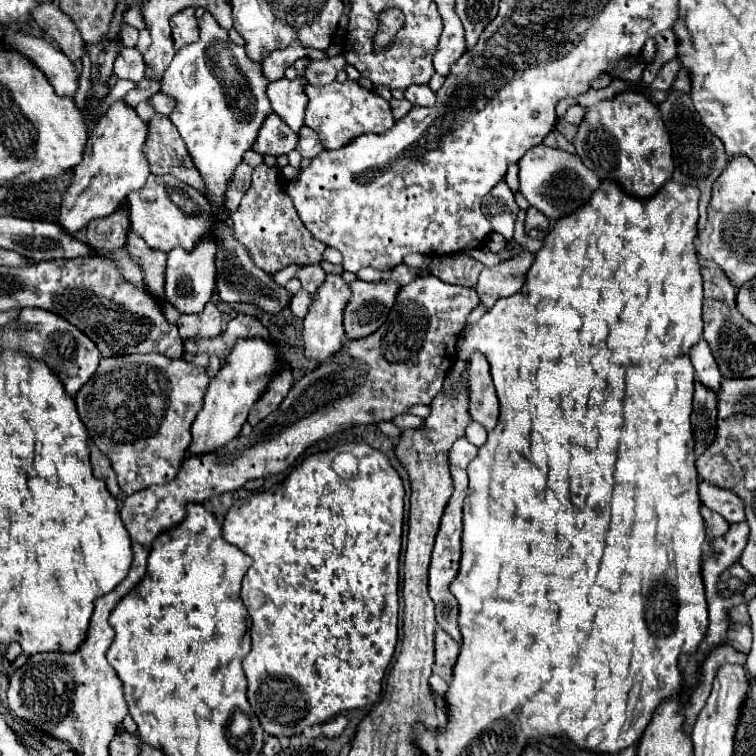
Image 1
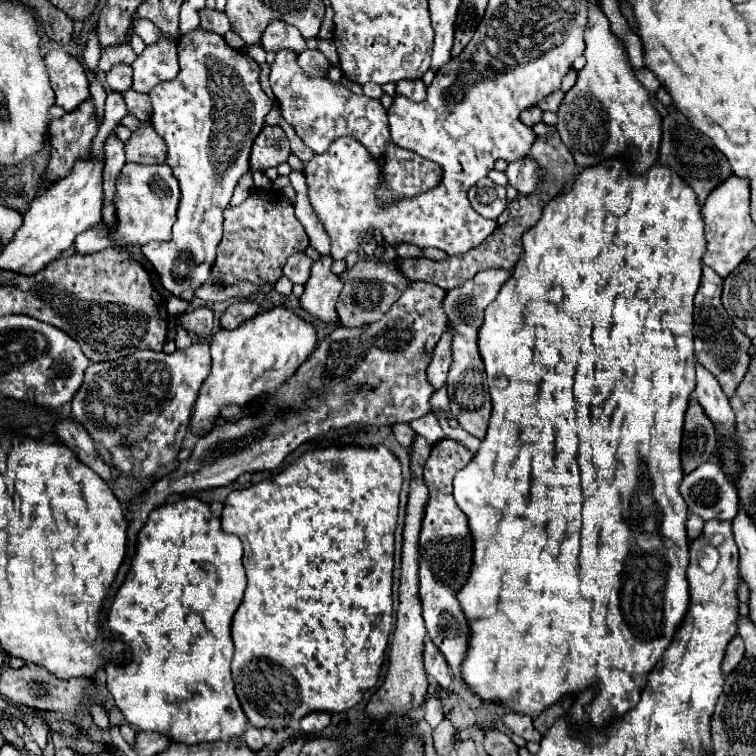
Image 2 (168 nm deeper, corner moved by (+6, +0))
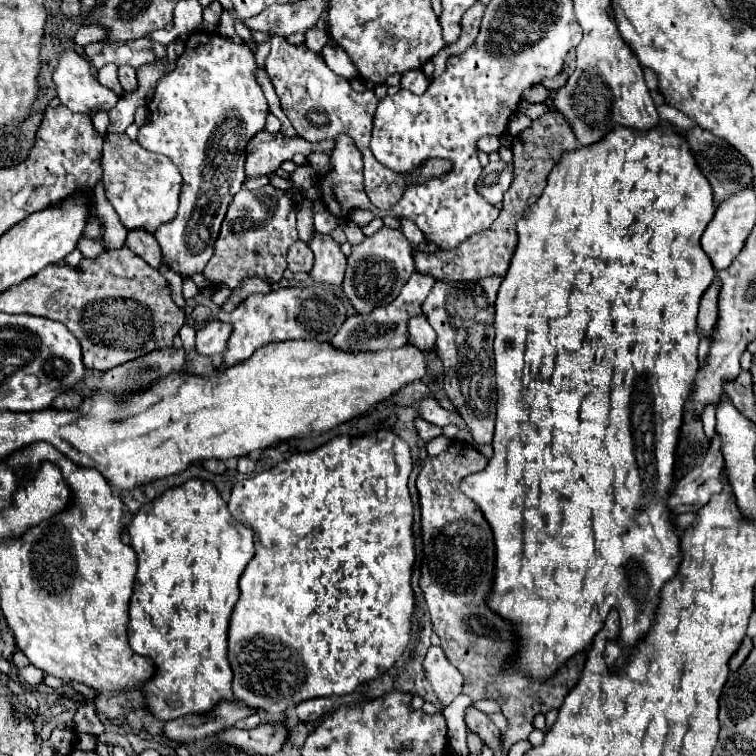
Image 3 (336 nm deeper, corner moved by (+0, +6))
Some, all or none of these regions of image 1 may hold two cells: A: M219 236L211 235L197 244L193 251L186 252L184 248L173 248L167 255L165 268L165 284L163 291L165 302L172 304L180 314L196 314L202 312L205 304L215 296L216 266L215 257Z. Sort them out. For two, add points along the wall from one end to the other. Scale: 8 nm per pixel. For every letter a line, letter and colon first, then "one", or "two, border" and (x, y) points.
A: one

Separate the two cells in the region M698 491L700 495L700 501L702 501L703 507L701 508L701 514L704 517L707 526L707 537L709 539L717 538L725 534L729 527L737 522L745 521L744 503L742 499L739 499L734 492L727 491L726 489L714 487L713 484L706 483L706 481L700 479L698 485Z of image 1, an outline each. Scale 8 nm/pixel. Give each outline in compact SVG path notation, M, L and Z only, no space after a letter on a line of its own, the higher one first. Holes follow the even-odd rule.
M701 479L698 491L703 506L718 512L731 525L745 521L743 500L739 499L734 492L714 487L713 484L706 483Z
M707 506L701 508L701 514L704 517L707 526L707 537L709 539L717 538L725 534L731 524L725 518L720 516L718 512L710 510Z

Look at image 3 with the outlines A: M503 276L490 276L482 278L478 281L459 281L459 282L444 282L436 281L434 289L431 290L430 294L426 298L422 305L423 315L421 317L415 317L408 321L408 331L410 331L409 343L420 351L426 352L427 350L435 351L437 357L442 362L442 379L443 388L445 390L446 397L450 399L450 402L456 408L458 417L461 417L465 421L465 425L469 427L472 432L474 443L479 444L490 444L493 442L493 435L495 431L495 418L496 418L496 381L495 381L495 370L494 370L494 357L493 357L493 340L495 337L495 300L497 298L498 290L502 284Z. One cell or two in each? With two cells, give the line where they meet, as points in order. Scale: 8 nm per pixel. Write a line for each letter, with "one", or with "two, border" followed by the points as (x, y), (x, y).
A: two, border (422, 316), (434, 330), (433, 350)

